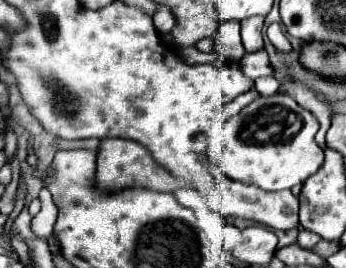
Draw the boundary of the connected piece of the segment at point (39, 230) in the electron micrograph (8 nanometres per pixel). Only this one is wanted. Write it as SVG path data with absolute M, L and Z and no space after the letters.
M47 187L41 189L39 193L39 199L41 199L41 211L33 217L31 221L31 229L37 237L41 239L47 239L51 233L53 233L53 225L55 225L55 219L57 219L57 205L53 203L53 197L51 193L47 191Z

